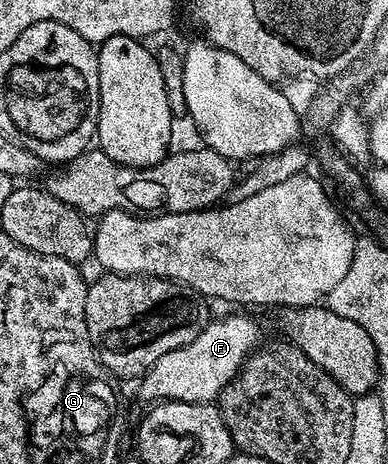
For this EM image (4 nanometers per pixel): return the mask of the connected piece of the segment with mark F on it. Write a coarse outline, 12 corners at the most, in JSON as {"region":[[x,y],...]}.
{"region":[[248,313],[214,317],[141,375],[141,398],[213,402],[258,349]]}

